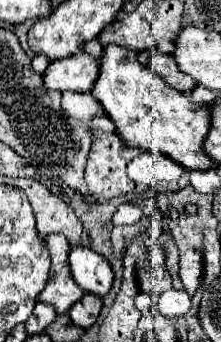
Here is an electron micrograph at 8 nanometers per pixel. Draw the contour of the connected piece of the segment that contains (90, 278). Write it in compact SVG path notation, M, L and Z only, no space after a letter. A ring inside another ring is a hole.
M76 247L70 251L68 265L74 275L74 281L86 293L104 297L110 291L114 273L102 255L94 253L92 249L86 249L86 247Z

